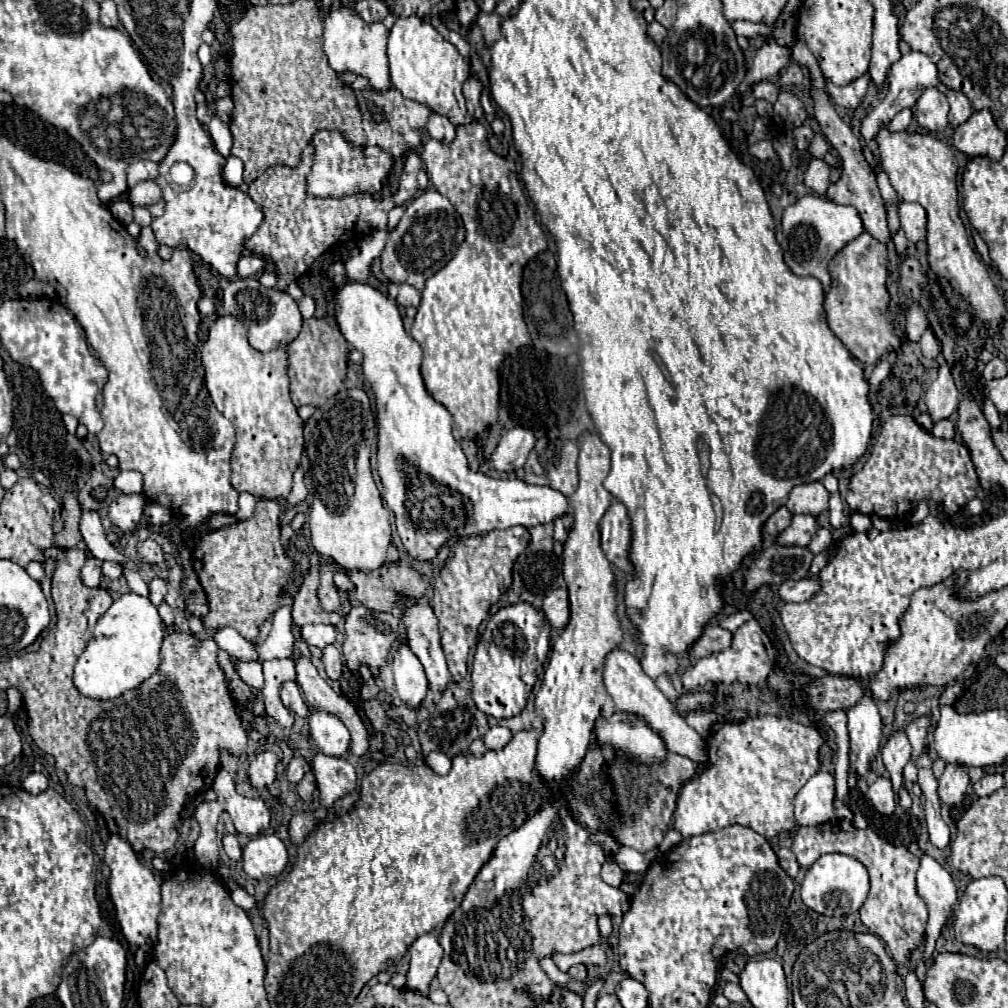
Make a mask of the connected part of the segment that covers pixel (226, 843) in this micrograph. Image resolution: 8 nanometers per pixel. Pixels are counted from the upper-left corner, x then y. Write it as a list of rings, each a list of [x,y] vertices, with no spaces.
[[[225,835],[223,837],[223,849],[225,849],[225,853],[229,855],[231,861],[239,861],[241,859],[241,845],[239,845],[235,835]]]

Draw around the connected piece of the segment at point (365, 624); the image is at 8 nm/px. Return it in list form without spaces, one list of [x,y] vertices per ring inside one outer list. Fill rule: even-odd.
[[[363,605],[353,607],[351,613],[347,615],[347,621],[345,621],[343,655],[347,657],[347,667],[353,673],[359,671],[359,665],[383,667],[389,649],[397,641],[397,629],[399,629],[399,621],[391,613],[377,613],[377,623],[375,623],[375,613],[371,609],[367,609]]]

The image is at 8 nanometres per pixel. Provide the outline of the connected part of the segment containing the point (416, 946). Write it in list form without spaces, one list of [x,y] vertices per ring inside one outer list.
[[[435,927],[429,933],[419,935],[411,947],[411,967],[407,973],[407,989],[413,989],[421,995],[429,995],[429,983],[437,975],[439,961],[443,957],[443,947],[439,943],[441,929]]]

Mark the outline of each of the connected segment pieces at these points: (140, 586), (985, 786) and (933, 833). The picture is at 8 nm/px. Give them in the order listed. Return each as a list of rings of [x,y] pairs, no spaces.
[[[125,567],[123,575],[127,577],[127,583],[129,583],[131,591],[135,591],[135,593],[139,593],[139,595],[143,595],[143,597],[147,597],[147,595],[149,595],[147,583],[141,579],[141,575],[139,575],[137,571],[131,571],[131,569],[127,569],[127,567]]]
[[[993,773],[993,775],[985,775],[985,777],[983,777],[983,779],[979,779],[977,783],[973,783],[973,791],[975,791],[979,797],[985,797],[985,795],[995,793],[995,791],[997,791],[997,789],[1001,789],[1003,785],[1005,785],[1003,775]]]
[[[941,811],[927,813],[927,829],[929,829],[929,839],[935,847],[947,847],[951,841],[951,831],[949,825],[941,819]]]

